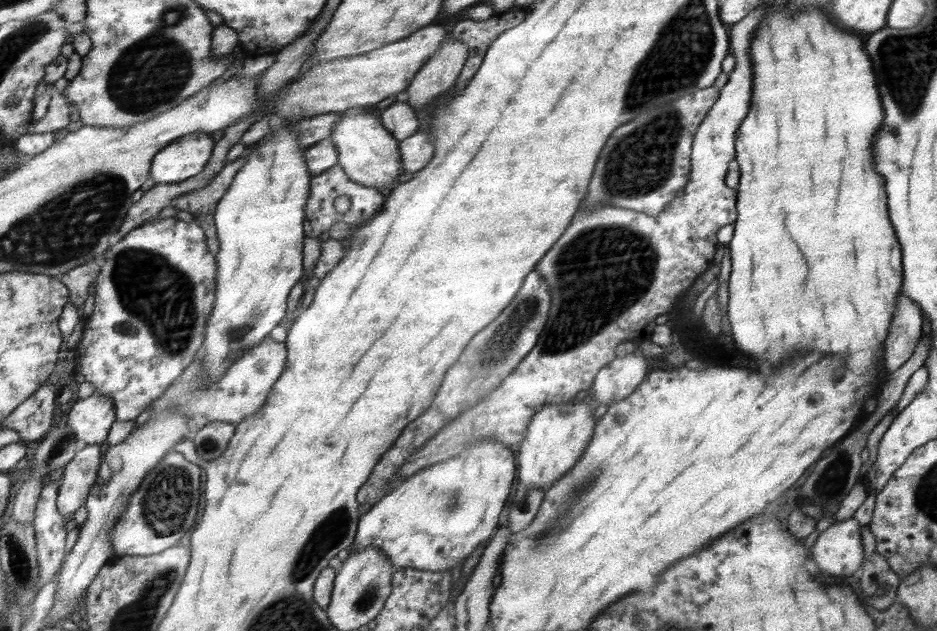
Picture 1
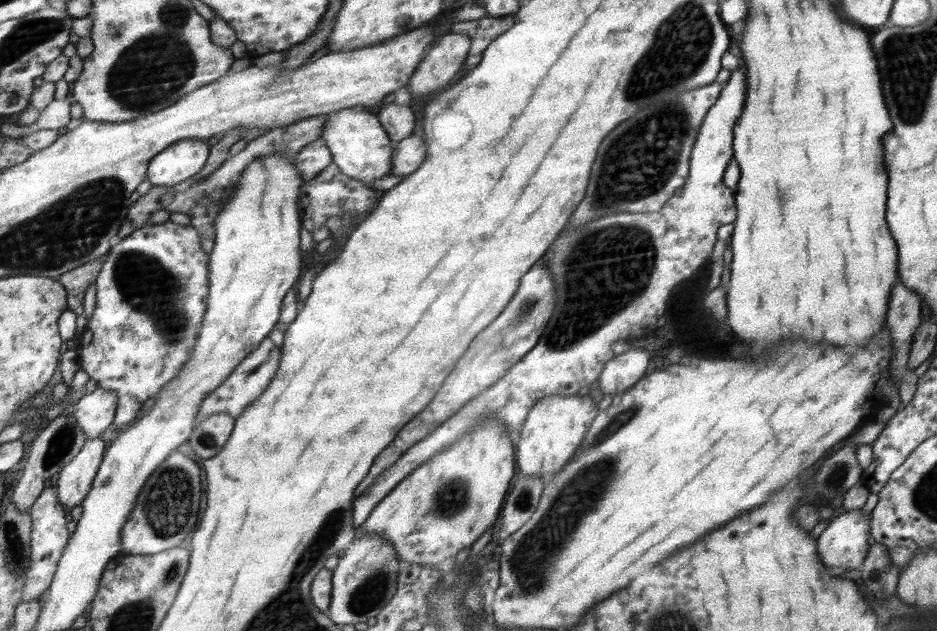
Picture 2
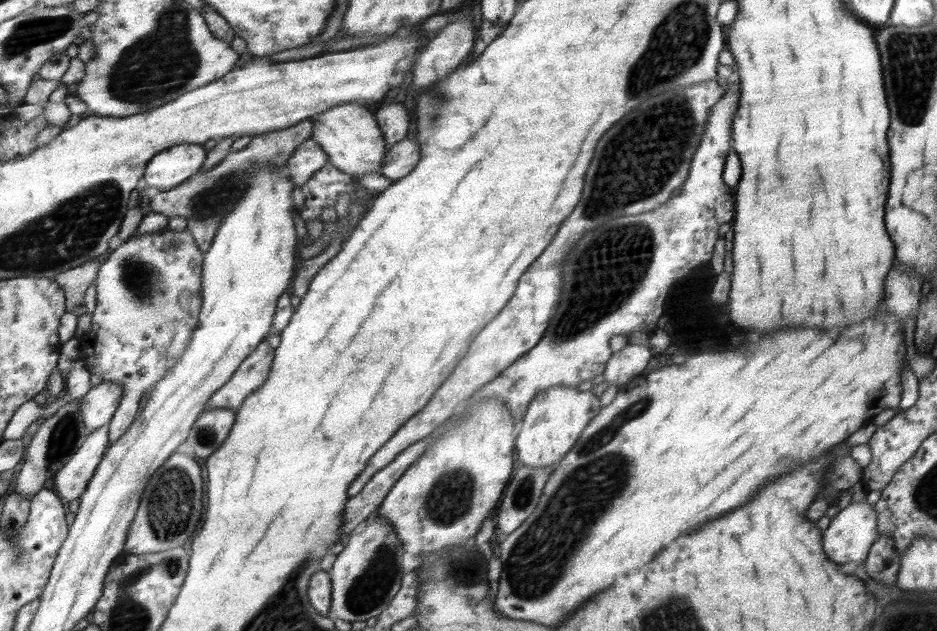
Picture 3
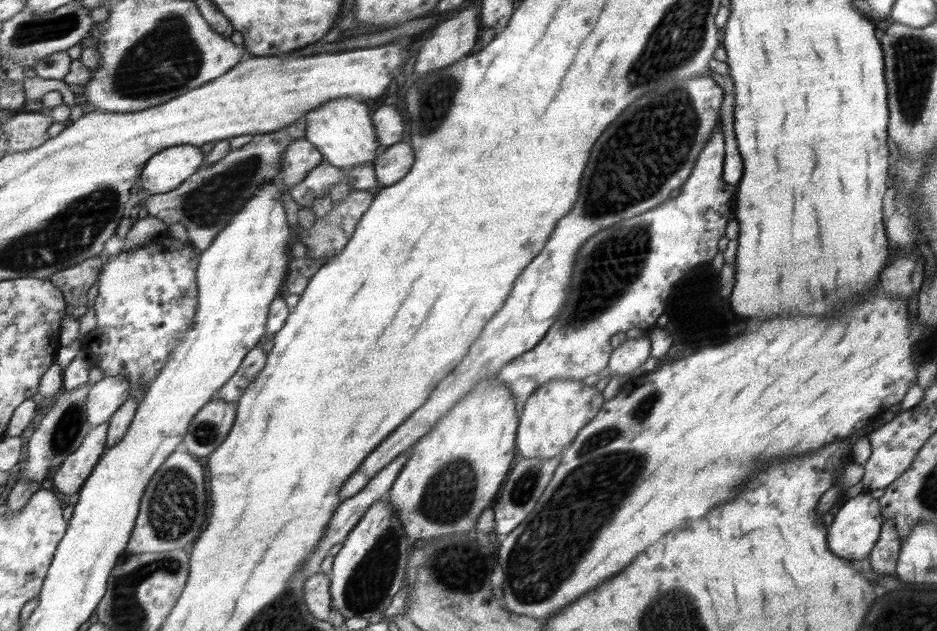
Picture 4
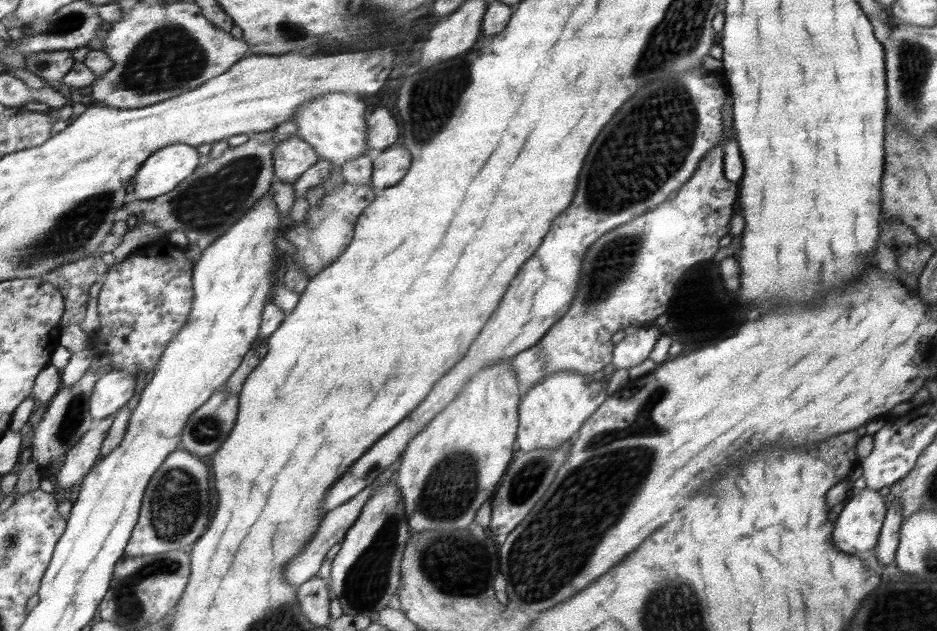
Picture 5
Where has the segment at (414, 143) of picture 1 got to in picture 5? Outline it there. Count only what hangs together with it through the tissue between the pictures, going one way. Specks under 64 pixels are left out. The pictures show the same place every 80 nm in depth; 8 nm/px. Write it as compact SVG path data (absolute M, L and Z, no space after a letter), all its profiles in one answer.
M397 144L390 149L373 155L373 173L371 187L376 192L382 192L398 184L411 168L411 151L404 145Z

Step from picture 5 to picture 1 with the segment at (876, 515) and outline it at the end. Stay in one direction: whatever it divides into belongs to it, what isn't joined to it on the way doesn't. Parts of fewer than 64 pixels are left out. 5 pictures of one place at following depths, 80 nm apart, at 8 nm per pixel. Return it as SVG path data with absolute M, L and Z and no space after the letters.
M852 517L826 527L811 549L818 572L840 578L854 575L864 560L860 524Z

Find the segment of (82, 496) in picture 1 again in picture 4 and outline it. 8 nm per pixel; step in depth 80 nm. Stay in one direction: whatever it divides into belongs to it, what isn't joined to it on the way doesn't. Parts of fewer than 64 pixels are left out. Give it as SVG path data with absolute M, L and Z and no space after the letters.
M108 423L91 427L83 444L60 464L60 470L52 480L54 490L70 496L79 493L106 452Z

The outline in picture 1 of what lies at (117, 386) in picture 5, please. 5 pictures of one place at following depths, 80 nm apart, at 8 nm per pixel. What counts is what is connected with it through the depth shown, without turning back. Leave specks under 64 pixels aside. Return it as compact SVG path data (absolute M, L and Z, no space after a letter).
M95 392L84 399L72 401L71 409L68 410L67 425L74 431L80 445L88 445L104 443L112 425L117 420L114 398Z

